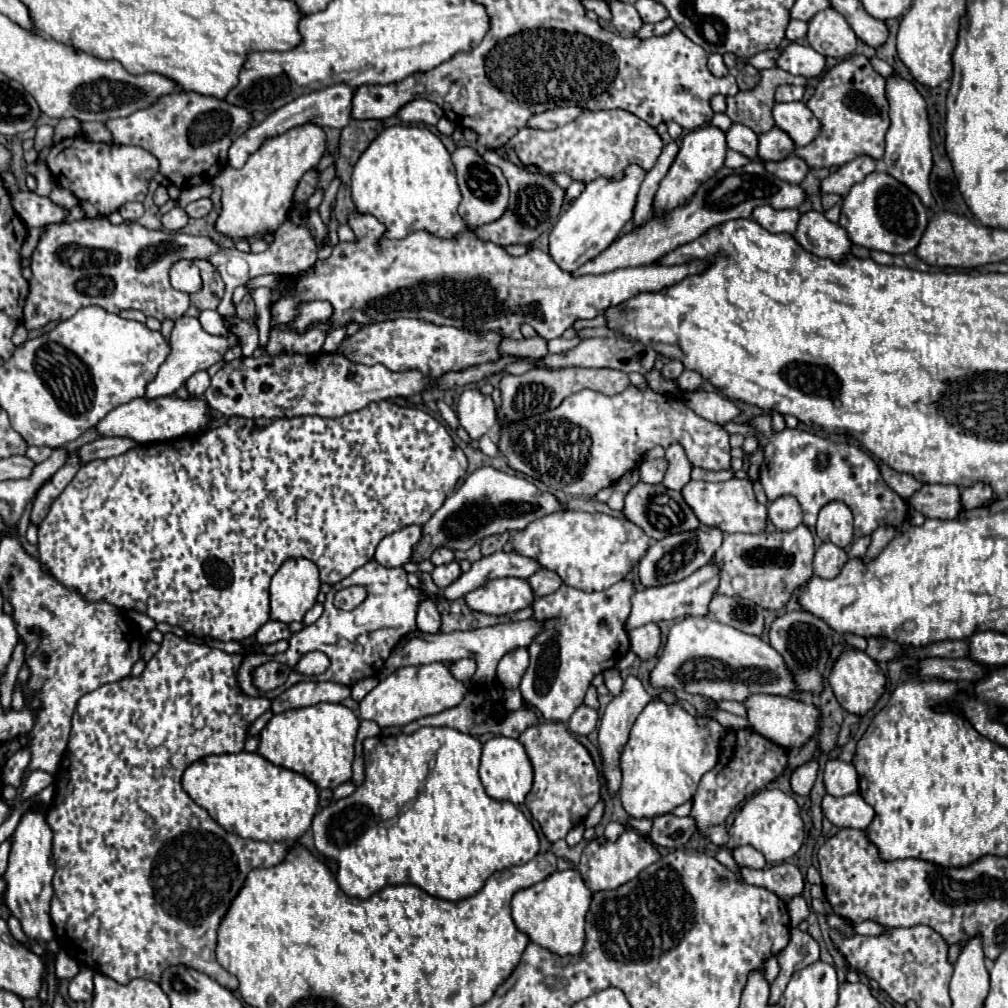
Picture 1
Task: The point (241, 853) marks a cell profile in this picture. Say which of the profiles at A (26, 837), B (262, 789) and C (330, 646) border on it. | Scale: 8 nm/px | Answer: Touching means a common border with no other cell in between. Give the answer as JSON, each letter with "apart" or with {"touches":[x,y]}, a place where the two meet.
{"A":{"touches":[54,871]},"B":{"touches":[207,810]},"C":{"touches":[245,693]}}

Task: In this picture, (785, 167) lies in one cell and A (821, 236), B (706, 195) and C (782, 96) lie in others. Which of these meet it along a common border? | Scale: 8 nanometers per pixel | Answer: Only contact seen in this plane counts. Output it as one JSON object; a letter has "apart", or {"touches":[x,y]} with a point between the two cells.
{"A":"apart","B":{"touches":[779,178]},"C":"apart"}

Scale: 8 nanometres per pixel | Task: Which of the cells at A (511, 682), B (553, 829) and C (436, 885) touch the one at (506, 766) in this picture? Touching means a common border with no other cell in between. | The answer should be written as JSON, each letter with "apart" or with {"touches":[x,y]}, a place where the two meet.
{"A":"apart","B":{"touches":[531,766]},"C":{"touches":[483,784]}}

